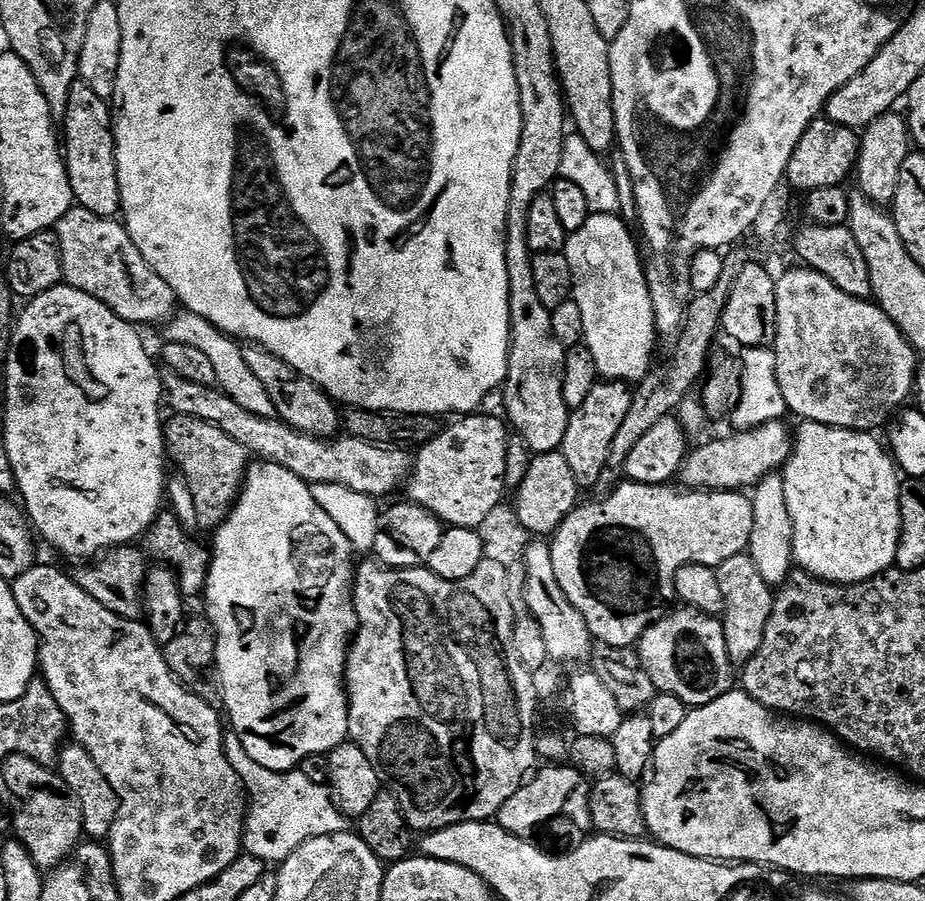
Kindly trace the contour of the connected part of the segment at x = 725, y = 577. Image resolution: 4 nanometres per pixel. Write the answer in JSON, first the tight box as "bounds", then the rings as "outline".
{"bounds":[716,554,774,666],"outline":[[[747,554],[726,558],[726,562],[720,564],[716,573],[724,603],[722,623],[726,634],[726,650],[733,665],[743,666],[750,658],[754,658],[754,654],[758,654],[762,638],[766,638],[766,624],[770,622],[774,592],[766,578],[762,578],[758,566],[754,566],[754,558]]]}

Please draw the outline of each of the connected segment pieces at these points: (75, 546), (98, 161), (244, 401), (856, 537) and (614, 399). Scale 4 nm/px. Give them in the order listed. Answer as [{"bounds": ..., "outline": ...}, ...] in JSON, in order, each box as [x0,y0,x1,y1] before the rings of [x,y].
[{"bounds":[4,286,166,562],"outline":[[[57,286],[46,290],[40,296],[31,297],[23,305],[12,330],[12,341],[4,364],[4,432],[6,458],[10,458],[12,479],[15,491],[20,491],[19,499],[41,541],[45,540],[52,548],[57,548],[64,556],[73,556],[76,562],[88,562],[108,551],[109,548],[123,548],[139,541],[148,527],[156,521],[165,503],[166,449],[164,430],[160,420],[162,408],[162,372],[152,361],[144,340],[139,336],[137,325],[127,324],[118,314],[114,314],[98,298],[77,288]]]},{"bounds":[62,82,122,217],"outline":[[[83,82],[73,84],[68,96],[62,119],[62,151],[72,187],[72,199],[79,207],[90,210],[90,214],[119,217],[122,209],[116,165],[116,133],[113,131],[114,113],[109,101],[94,94],[94,90]]]},{"bounds":[167,310,276,416],"outline":[[[187,310],[177,311],[167,321],[167,324],[168,340],[182,342],[185,346],[194,346],[197,350],[202,350],[202,354],[206,354],[206,358],[210,358],[210,362],[214,366],[215,387],[230,398],[234,398],[234,402],[238,402],[238,406],[250,410],[250,414],[276,416],[274,402],[270,402],[270,394],[266,394],[262,382],[258,382],[258,378],[254,378],[250,366],[246,366],[246,358],[242,358],[242,347],[233,337],[218,330],[218,326],[214,326],[206,318],[202,318],[202,314],[194,314]]]},{"bounds":[782,420,902,584],"outline":[[[805,420],[799,425],[800,429],[795,429],[794,432],[794,447],[791,456],[788,457],[788,463],[782,469],[784,477],[784,485],[786,486],[786,510],[790,514],[790,522],[794,526],[794,542],[792,543],[792,559],[795,567],[802,572],[808,572],[812,576],[816,576],[819,580],[828,580],[832,584],[861,584],[864,580],[869,580],[878,575],[879,572],[886,572],[896,563],[896,555],[898,554],[898,538],[900,537],[900,507],[898,506],[898,498],[900,497],[900,485],[902,483],[901,473],[898,471],[897,463],[890,455],[889,449],[871,432],[855,432],[849,428],[828,428],[825,424],[819,424],[813,420]]]},{"bounds":[558,380,633,490],"outline":[[[604,380],[596,383],[594,390],[590,390],[582,406],[571,409],[566,426],[566,438],[562,438],[562,446],[558,451],[566,458],[570,470],[574,473],[574,482],[578,482],[581,490],[595,489],[602,470],[606,467],[607,459],[610,458],[614,438],[617,437],[618,430],[629,413],[632,393],[633,389],[627,383]]]}]

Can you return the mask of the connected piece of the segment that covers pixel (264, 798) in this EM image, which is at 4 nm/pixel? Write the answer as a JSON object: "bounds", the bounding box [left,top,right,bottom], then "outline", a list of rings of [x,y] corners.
{"bounds":[224,730,349,862],"outline":[[[231,730],[224,733],[224,752],[230,766],[234,766],[234,770],[239,774],[243,791],[250,801],[244,821],[242,845],[247,855],[257,856],[265,862],[283,862],[307,840],[349,831],[349,817],[341,812],[325,785],[312,782],[299,770],[275,772],[266,770],[266,766],[258,766],[258,762],[254,762],[254,758],[246,754],[238,734]]]}

